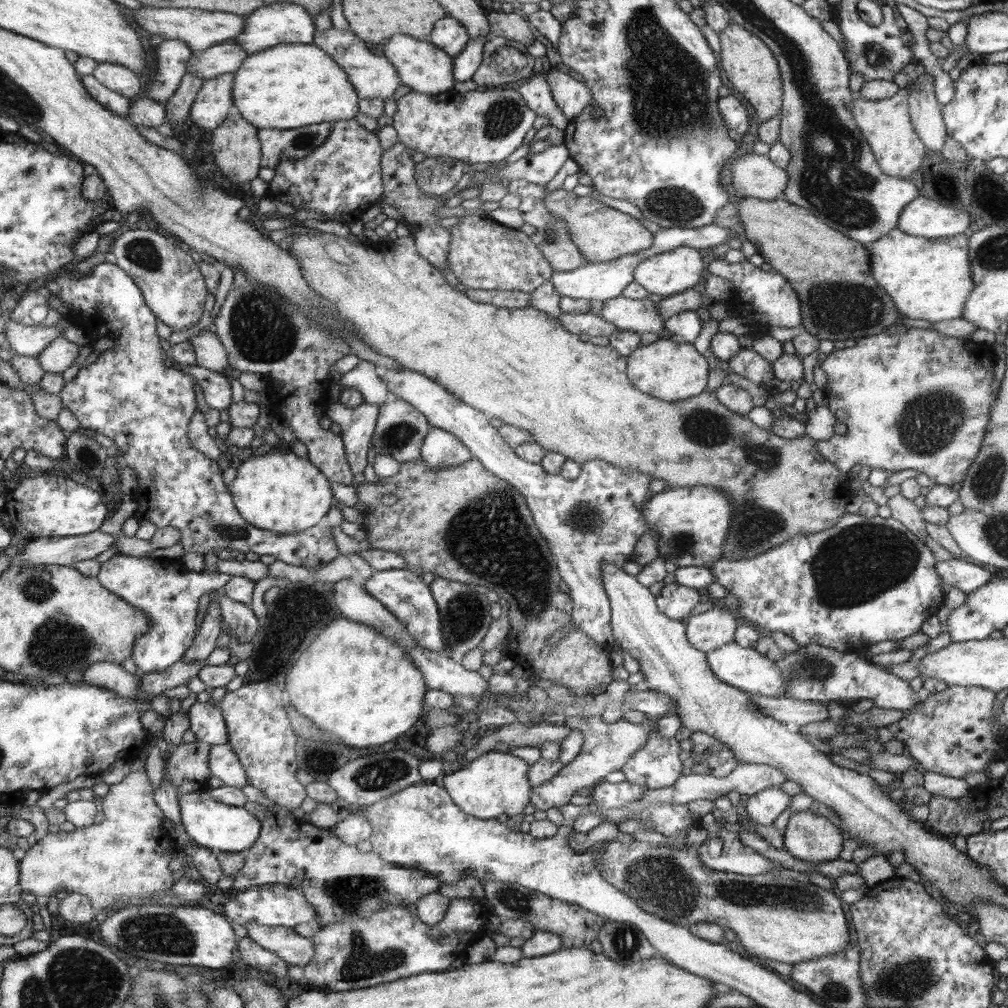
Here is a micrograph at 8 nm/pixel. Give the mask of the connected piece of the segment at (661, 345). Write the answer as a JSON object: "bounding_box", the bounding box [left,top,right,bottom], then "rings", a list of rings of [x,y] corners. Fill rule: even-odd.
{"bounding_box":[627,338,708,400],"rings":[[[660,338],[648,345],[641,345],[627,356],[627,376],[635,388],[641,389],[650,396],[660,400],[684,400],[698,396],[706,390],[708,380],[708,362],[696,351],[693,343],[683,341],[670,342],[670,339]]]}

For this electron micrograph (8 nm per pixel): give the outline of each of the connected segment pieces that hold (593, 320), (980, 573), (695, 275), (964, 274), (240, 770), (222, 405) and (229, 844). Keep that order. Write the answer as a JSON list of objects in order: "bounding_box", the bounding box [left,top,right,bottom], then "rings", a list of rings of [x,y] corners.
[{"bounding_box":[559,312,619,336],"rings":[[[595,312],[588,313],[560,313],[559,320],[563,323],[563,327],[568,332],[580,334],[588,334],[588,336],[612,336],[617,333],[619,328],[604,320]]]},{"bounding_box":[936,558,994,596],"rings":[[[967,558],[940,561],[936,569],[943,579],[943,584],[962,590],[967,596],[994,578],[990,571]]]},{"bounding_box":[634,247,706,298],"rings":[[[678,247],[667,253],[649,256],[637,265],[634,270],[635,281],[655,298],[675,295],[692,288],[694,284],[700,282],[706,270],[706,264],[702,262],[702,254],[690,247]]]},{"bounding_box":[868,227,974,322],"rings":[[[899,227],[890,231],[882,239],[875,240],[868,245],[873,265],[875,279],[882,285],[888,296],[895,301],[899,312],[906,318],[928,320],[928,322],[942,322],[960,318],[964,303],[974,288],[972,269],[968,262],[969,240],[964,234],[940,239],[929,239],[921,236],[912,236],[902,232]]]},{"bounding_box":[209,743,248,788],"rings":[[[229,743],[212,746],[209,765],[212,776],[220,778],[226,786],[244,788],[248,784],[246,771]]]},{"bounding_box":[178,364,232,411],"rings":[[[198,364],[196,366],[178,365],[178,367],[181,371],[196,377],[196,382],[200,384],[210,408],[219,411],[229,408],[232,403],[231,382],[226,379],[223,373],[208,370]]]},{"bounding_box":[178,792,262,853],"rings":[[[191,792],[191,794],[180,795],[178,804],[181,825],[187,835],[198,845],[214,852],[242,853],[256,844],[262,832],[261,821],[254,813],[248,812],[244,807],[240,808],[217,801],[210,793]]]}]

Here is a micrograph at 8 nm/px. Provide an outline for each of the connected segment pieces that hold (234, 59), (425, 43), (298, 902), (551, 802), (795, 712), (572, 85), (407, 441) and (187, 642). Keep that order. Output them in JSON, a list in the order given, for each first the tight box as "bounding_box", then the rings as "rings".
[{"bounding_box":[187,42,251,80],"rings":[[[226,42],[204,51],[196,51],[188,62],[187,72],[197,74],[203,80],[210,80],[230,72],[235,73],[251,54],[234,43]]]},{"bounding_box":[384,35,455,95],"rings":[[[394,35],[384,44],[384,57],[396,66],[402,84],[409,86],[414,92],[435,95],[452,90],[455,77],[455,60],[451,54],[436,48],[428,39],[416,40],[408,35]]]},{"bounding_box":[224,884,319,929],"rings":[[[282,884],[250,887],[246,891],[240,891],[239,894],[234,896],[234,900],[224,905],[224,912],[236,924],[258,923],[264,926],[293,929],[297,924],[302,924],[302,922],[317,928],[315,923],[319,919],[319,913],[315,911],[310,901],[307,900],[306,893],[302,889]]]},{"bounding_box":[531,715,651,810],"rings":[[[601,715],[567,716],[566,726],[579,730],[584,743],[578,756],[559,770],[559,774],[544,784],[532,788],[531,802],[538,810],[545,810],[570,804],[572,796],[579,792],[587,793],[598,784],[606,781],[606,776],[622,770],[636,752],[647,747],[651,729],[644,724],[626,721],[624,718],[612,724],[604,722]]]},{"bounding_box":[750,694,829,725],"rings":[[[750,694],[750,696],[760,709],[768,713],[768,716],[775,717],[785,725],[790,722],[803,725],[829,718],[827,706],[821,702],[803,701],[786,695],[778,698],[756,694]]]},{"bounding_box":[545,68,594,120],"rings":[[[551,68],[545,79],[550,85],[550,90],[559,109],[569,120],[582,115],[588,106],[592,104],[594,95],[591,87],[586,83],[578,82],[578,79],[564,74],[564,68]]]},{"bounding_box":[371,397,431,464],"rings":[[[392,397],[379,406],[378,418],[371,438],[372,450],[376,455],[389,454],[400,464],[418,461],[421,458],[424,437],[431,428],[427,418],[421,412],[406,401]]]},{"bounding_box":[95,553,233,673],"rings":[[[116,553],[110,560],[101,564],[100,572],[95,577],[104,588],[111,589],[116,596],[142,610],[151,620],[148,632],[136,639],[131,657],[140,673],[153,673],[166,670],[176,660],[183,658],[187,648],[194,642],[200,596],[222,589],[233,576],[214,570],[212,574],[204,574],[204,570],[190,572],[184,566],[174,568],[172,564],[158,566],[156,559],[134,558]]]}]

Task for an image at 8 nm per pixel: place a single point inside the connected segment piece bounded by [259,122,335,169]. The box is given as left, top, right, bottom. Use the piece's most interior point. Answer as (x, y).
(277, 145)

